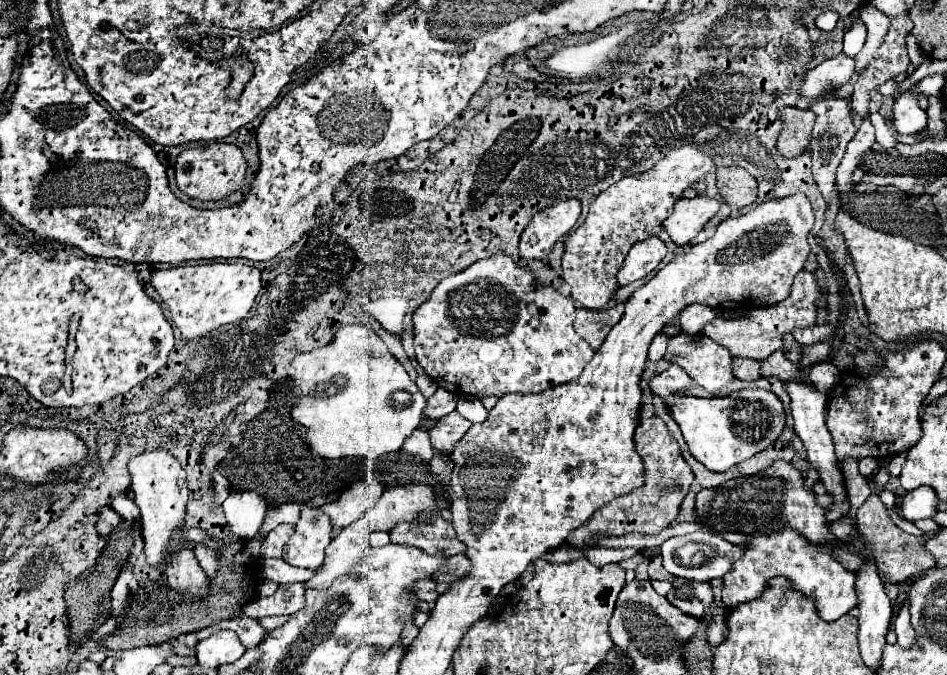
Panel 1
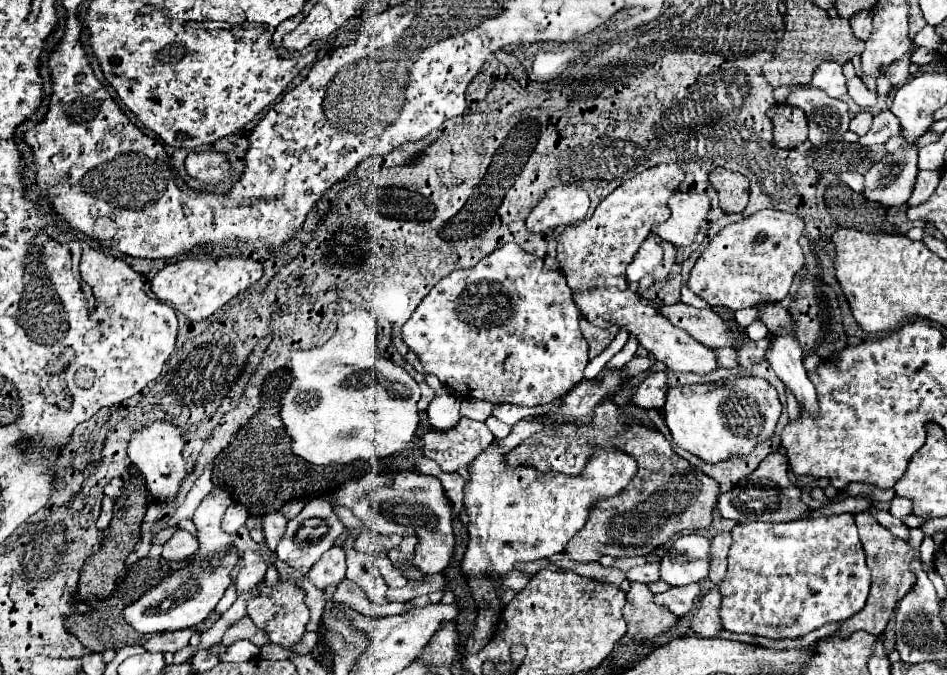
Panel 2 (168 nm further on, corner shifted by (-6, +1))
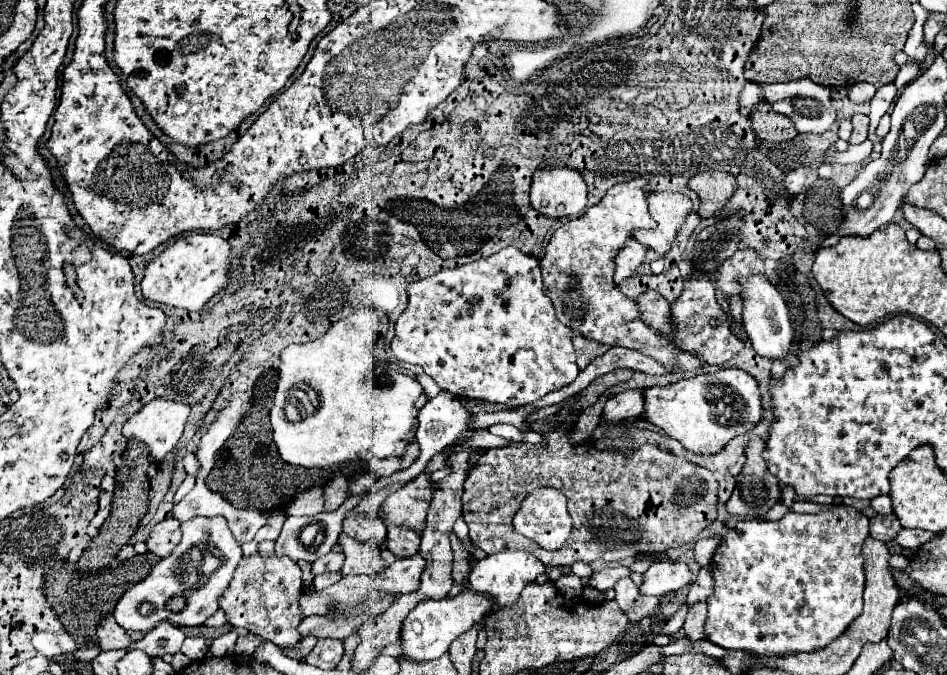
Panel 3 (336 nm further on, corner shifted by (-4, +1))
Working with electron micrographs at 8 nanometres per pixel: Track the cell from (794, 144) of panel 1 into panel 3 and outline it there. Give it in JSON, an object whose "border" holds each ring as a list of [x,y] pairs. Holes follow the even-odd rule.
{"border":[[[769,102],[755,104],[749,118],[751,118],[753,132],[757,134],[759,140],[783,142],[783,140],[793,140],[797,136],[793,122],[787,116],[773,112]]]}

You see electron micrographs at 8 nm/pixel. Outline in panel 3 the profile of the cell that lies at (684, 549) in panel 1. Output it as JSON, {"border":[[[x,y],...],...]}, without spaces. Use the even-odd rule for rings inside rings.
{"border":[[[653,562],[643,574],[639,592],[645,596],[663,596],[691,584],[691,570],[683,562]]]}

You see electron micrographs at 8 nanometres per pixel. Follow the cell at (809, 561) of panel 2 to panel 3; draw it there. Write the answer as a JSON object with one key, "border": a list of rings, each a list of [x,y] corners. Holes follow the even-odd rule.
{"border":[[[839,504],[835,510],[823,510],[819,514],[795,514],[787,512],[781,520],[777,522],[763,522],[763,520],[741,520],[737,522],[735,528],[731,528],[723,538],[721,544],[711,558],[711,574],[715,580],[713,594],[707,598],[709,612],[705,620],[705,638],[721,648],[727,650],[743,650],[753,656],[789,656],[789,654],[799,654],[799,652],[811,652],[811,650],[821,650],[835,638],[847,630],[847,626],[861,614],[863,610],[863,586],[865,586],[865,570],[863,570],[863,554],[861,548],[865,544],[865,538],[869,536],[869,518],[863,516],[859,510],[851,506]]]}

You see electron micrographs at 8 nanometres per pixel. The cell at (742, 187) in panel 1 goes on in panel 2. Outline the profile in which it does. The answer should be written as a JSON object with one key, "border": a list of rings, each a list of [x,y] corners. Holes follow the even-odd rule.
{"border":[[[715,168],[709,174],[711,186],[719,192],[723,212],[743,212],[749,202],[749,178],[727,168]]]}

